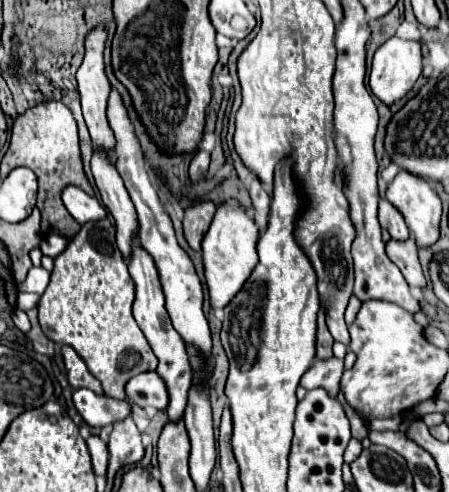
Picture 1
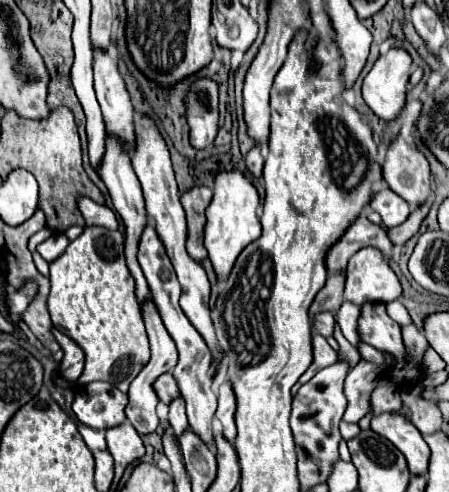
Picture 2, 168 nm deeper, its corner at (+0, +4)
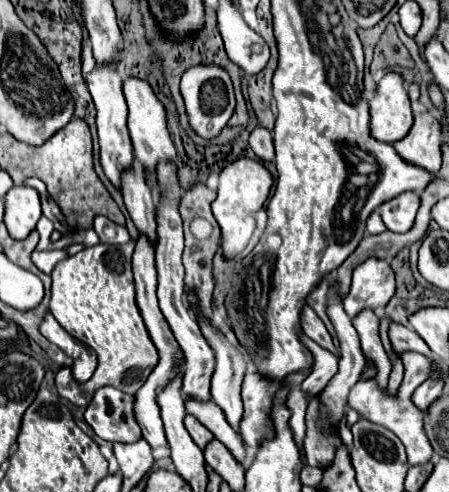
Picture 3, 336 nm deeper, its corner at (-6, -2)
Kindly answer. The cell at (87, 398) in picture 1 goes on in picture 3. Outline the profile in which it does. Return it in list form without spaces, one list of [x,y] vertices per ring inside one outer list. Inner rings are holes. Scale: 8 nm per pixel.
[[[111,386],[95,392],[85,410],[85,422],[99,438],[109,442],[135,442],[141,438],[141,430],[133,418],[133,396]]]

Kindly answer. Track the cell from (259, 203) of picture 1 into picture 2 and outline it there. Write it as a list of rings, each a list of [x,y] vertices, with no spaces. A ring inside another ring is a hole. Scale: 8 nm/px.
[[[253,146],[247,156],[245,156],[245,162],[247,162],[247,170],[255,176],[255,178],[261,178],[261,172],[263,172],[263,156],[259,152],[259,146]]]

